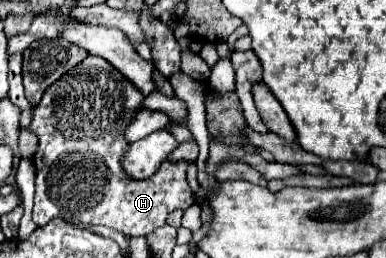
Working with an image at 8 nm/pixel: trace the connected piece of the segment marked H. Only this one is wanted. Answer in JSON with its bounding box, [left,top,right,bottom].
[31,56,193,236]

